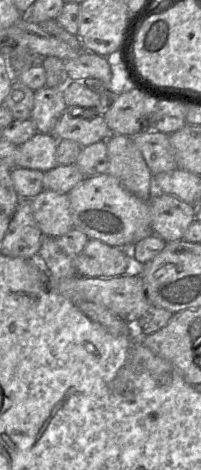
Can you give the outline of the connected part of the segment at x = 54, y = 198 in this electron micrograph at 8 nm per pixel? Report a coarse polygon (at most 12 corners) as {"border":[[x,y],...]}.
{"border":[[43,190],[31,198],[44,236],[73,228],[68,195]]}

